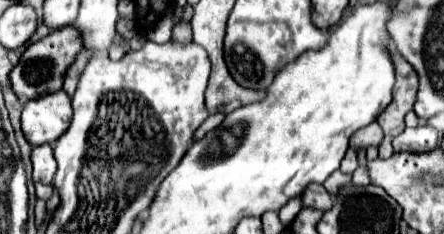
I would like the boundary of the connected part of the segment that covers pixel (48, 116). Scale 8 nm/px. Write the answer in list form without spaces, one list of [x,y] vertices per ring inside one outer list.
[[[60,90],[36,100],[28,100],[22,110],[22,132],[32,146],[52,144],[72,120],[70,96]]]

